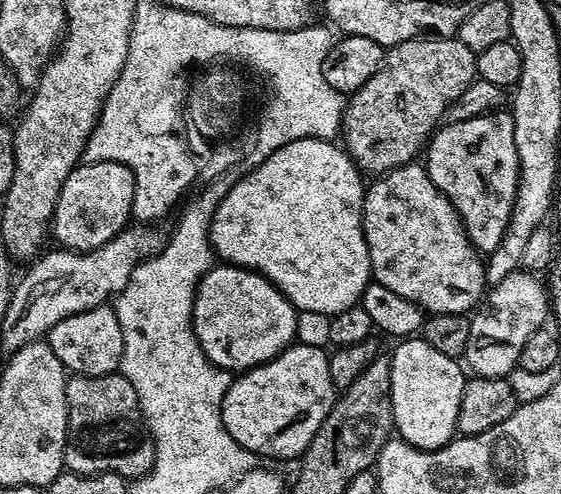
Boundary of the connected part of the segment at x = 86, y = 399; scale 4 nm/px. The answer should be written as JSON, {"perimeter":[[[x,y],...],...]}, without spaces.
{"perimeter":[[[121,374],[71,375],[66,381],[68,426],[65,467],[82,476],[111,472],[123,478],[148,476],[154,469],[154,438],[132,390],[132,382]]]}

